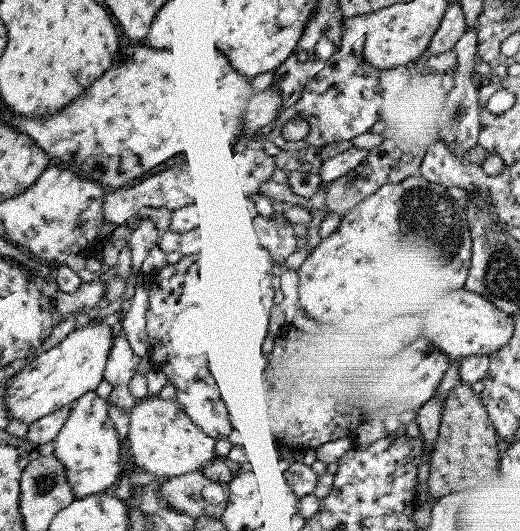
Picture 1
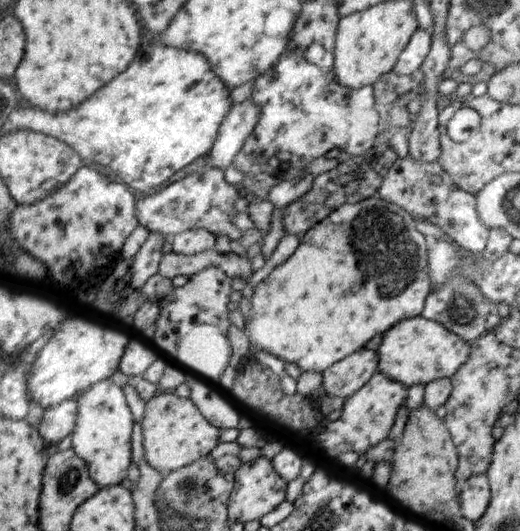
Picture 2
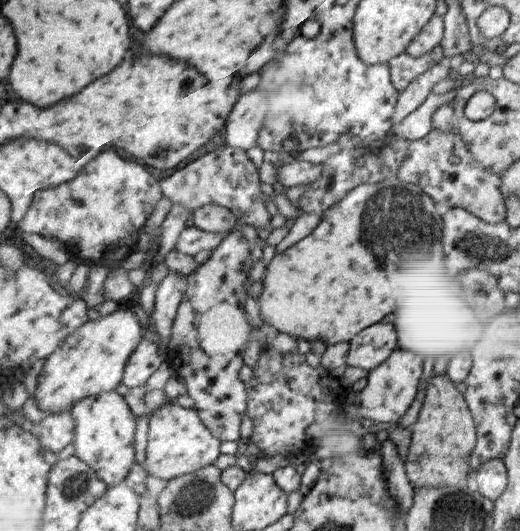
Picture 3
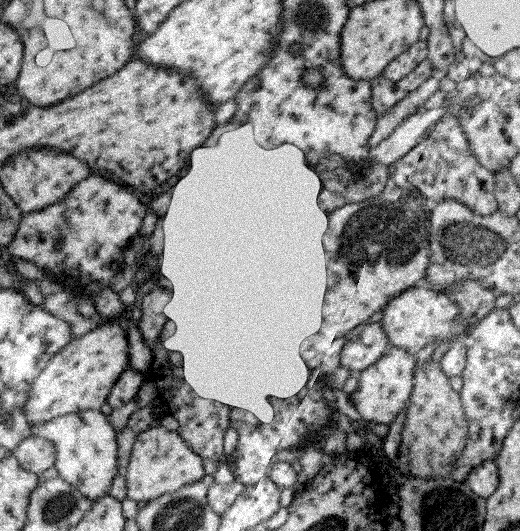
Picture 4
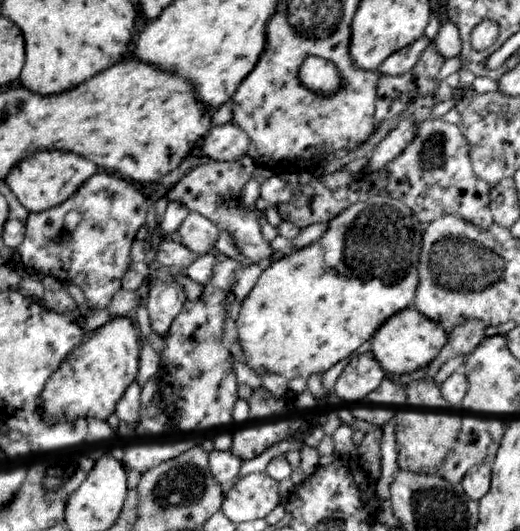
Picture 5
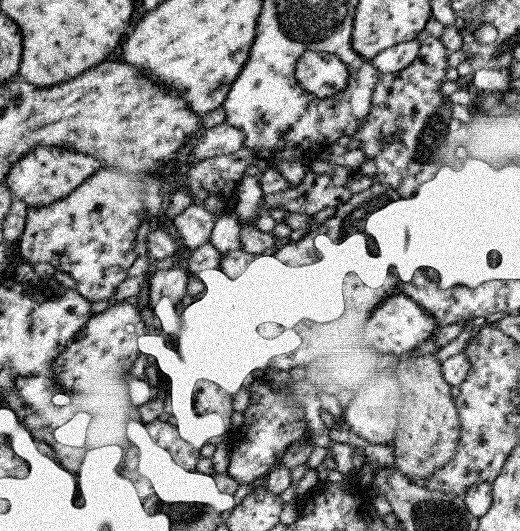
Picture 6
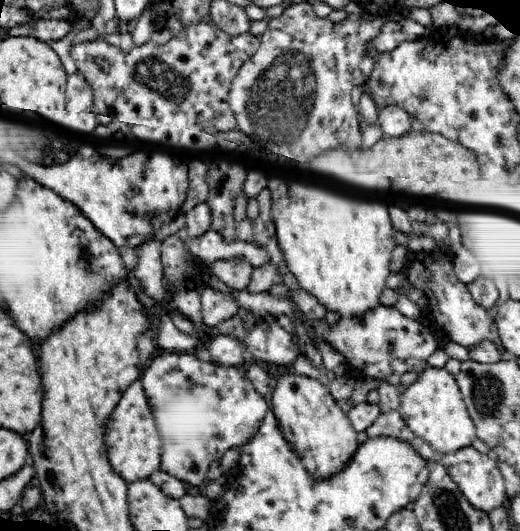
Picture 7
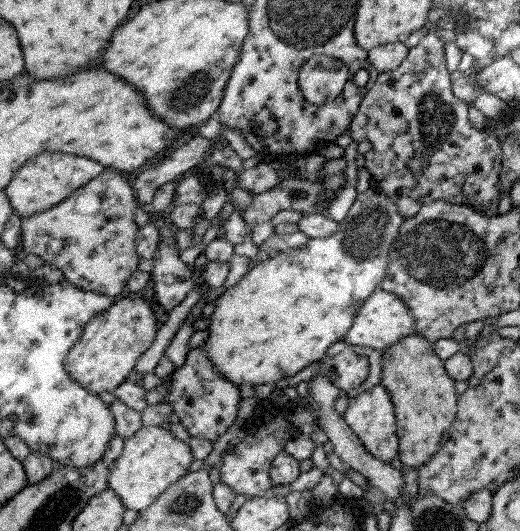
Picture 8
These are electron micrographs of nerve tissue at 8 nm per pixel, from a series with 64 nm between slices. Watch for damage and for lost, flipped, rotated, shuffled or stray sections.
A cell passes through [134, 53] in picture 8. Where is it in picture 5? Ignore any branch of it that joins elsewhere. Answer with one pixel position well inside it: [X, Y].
[213, 39]

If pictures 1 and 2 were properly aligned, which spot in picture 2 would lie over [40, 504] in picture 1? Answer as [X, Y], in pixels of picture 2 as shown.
[63, 499]

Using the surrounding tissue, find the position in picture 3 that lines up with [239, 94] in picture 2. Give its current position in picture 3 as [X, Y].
[257, 75]

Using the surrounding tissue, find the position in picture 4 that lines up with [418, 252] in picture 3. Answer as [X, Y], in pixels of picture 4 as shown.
[410, 248]

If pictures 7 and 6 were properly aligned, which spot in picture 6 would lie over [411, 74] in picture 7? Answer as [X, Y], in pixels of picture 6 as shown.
[502, 370]

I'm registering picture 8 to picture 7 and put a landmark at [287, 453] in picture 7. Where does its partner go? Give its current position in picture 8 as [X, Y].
[76, 330]

